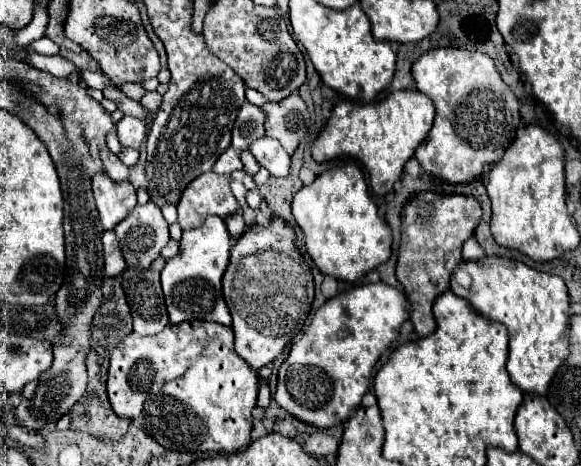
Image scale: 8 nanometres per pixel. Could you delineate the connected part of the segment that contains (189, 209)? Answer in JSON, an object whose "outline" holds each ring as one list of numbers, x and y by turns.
{"outline":[[205,172,197,176,181,194,177,204,179,224,183,230,191,230,203,224,209,214,227,218,239,212,239,204,229,188,231,176,217,176,215,172]]}

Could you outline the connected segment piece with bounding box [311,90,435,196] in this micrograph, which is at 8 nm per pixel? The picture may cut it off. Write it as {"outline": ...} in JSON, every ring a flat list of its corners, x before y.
{"outline":[[419,90,391,92,377,104,355,104,351,100,345,100,333,108,331,118,311,146,311,156,315,162,333,160,339,156,361,160,369,172,371,190,377,196,385,196,401,178,405,162,425,140,427,130,433,126,433,116,433,102]]}

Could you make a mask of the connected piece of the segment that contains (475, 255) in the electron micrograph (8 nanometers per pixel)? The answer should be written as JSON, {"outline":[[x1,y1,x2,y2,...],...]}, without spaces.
{"outline":[[471,236,465,244,463,244,463,260,479,260,483,258,485,252,483,248,479,246,479,242,475,240,475,236]]}

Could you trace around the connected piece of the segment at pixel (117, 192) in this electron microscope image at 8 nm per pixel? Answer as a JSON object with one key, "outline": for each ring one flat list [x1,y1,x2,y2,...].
{"outline":[[105,172,93,176,93,194,99,210,99,218,105,230,111,230,137,206,135,188,131,182,113,182]]}

